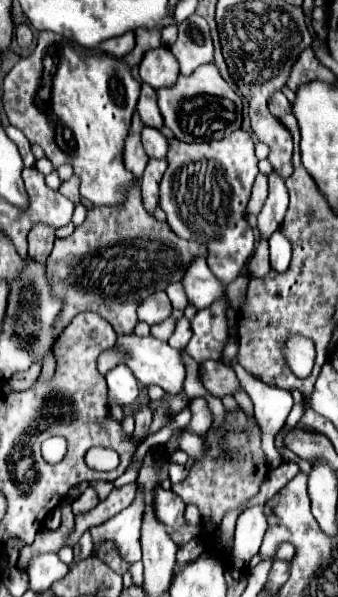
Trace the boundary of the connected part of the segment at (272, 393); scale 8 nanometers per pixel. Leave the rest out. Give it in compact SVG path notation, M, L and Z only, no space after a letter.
M229 362L229 365L236 372L240 386L248 392L248 396L254 402L254 416L260 424L262 434L262 449L266 454L269 467L276 468L281 464L282 459L275 447L274 439L290 414L292 396L282 388L272 388L252 378L248 372L242 370L242 366L238 366L238 363Z

